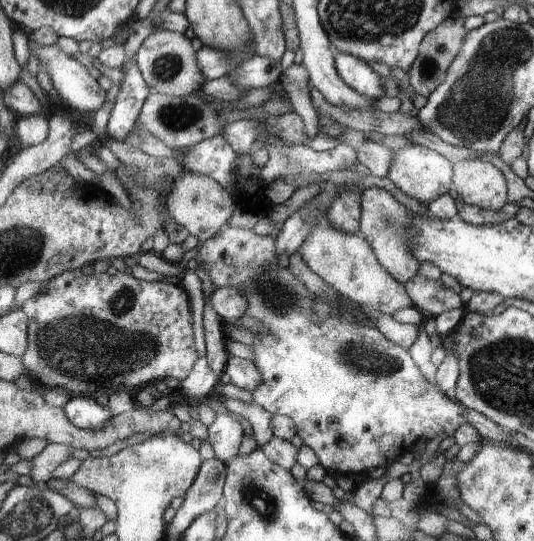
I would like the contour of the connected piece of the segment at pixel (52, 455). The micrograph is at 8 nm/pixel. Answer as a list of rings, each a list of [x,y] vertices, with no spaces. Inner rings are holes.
[[[48,443],[42,453],[31,461],[30,476],[35,483],[46,484],[52,479],[52,472],[71,457],[72,447],[64,444]]]

